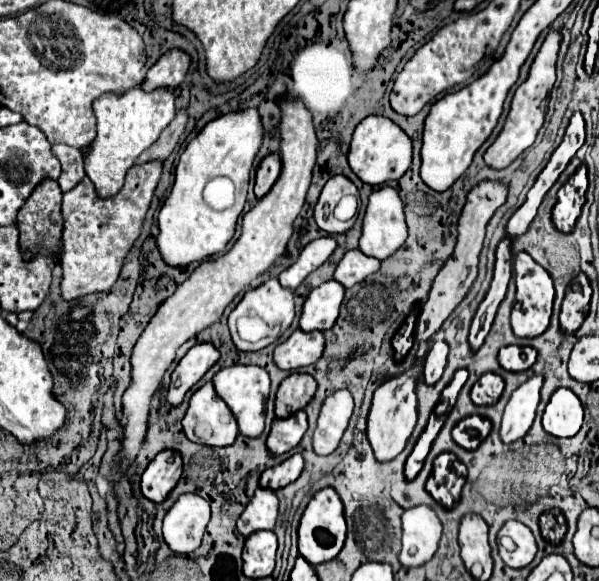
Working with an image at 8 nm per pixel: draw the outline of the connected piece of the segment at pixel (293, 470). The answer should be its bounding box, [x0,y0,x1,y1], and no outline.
[259,454,305,490]

